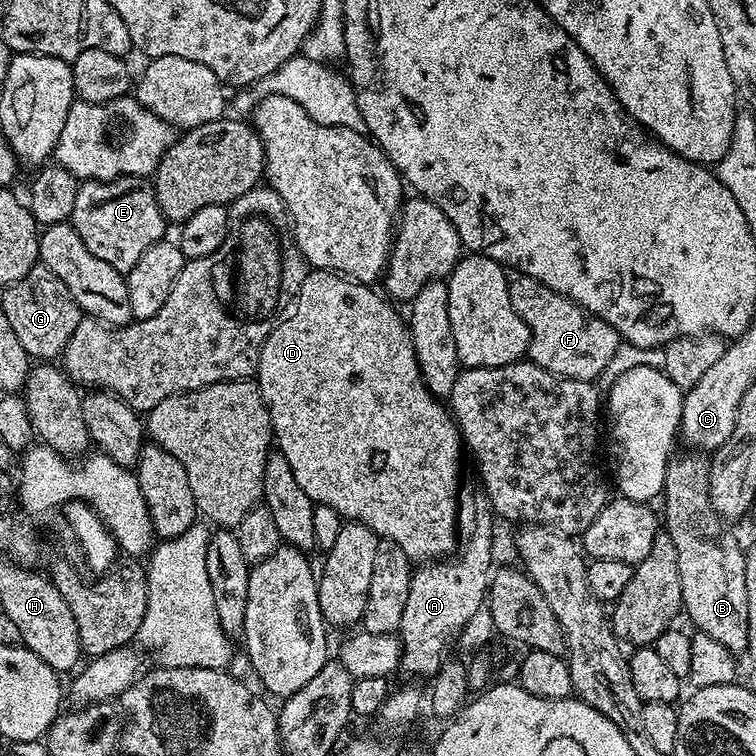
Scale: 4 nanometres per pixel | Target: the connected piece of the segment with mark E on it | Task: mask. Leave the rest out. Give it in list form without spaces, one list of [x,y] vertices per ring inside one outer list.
[[[119,176],[116,180],[83,181],[78,190],[78,199],[74,202],[70,223],[78,238],[86,242],[86,250],[90,250],[94,258],[102,258],[102,262],[110,262],[114,270],[125,274],[132,269],[134,262],[138,262],[138,258],[142,258],[142,254],[146,254],[146,250],[150,250],[150,246],[154,246],[154,242],[165,239],[166,236],[164,232],[166,221],[159,208],[153,181],[143,176]]]

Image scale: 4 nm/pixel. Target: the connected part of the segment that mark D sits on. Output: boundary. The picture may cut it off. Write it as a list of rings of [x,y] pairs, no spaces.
[[[309,271],[308,277],[302,282],[300,293],[296,296],[294,307],[291,309],[291,312],[293,311],[292,317],[289,320],[281,319],[273,327],[272,333],[266,338],[266,342],[262,346],[258,369],[260,393],[272,419],[272,435],[275,447],[286,458],[286,462],[290,462],[290,470],[294,470],[294,478],[297,480],[298,486],[302,486],[302,490],[306,490],[306,494],[312,500],[313,505],[330,506],[330,510],[337,512],[345,521],[365,524],[381,540],[389,540],[402,546],[402,551],[413,562],[435,562],[451,557],[458,548],[456,487],[460,484],[462,437],[449,409],[424,387],[424,379],[420,376],[418,358],[414,354],[414,342],[412,335],[408,333],[405,317],[401,313],[399,316],[391,308],[393,305],[379,291],[376,293],[376,290],[375,287],[367,284],[359,284],[356,280],[349,280],[347,276],[342,276],[339,272]]]

